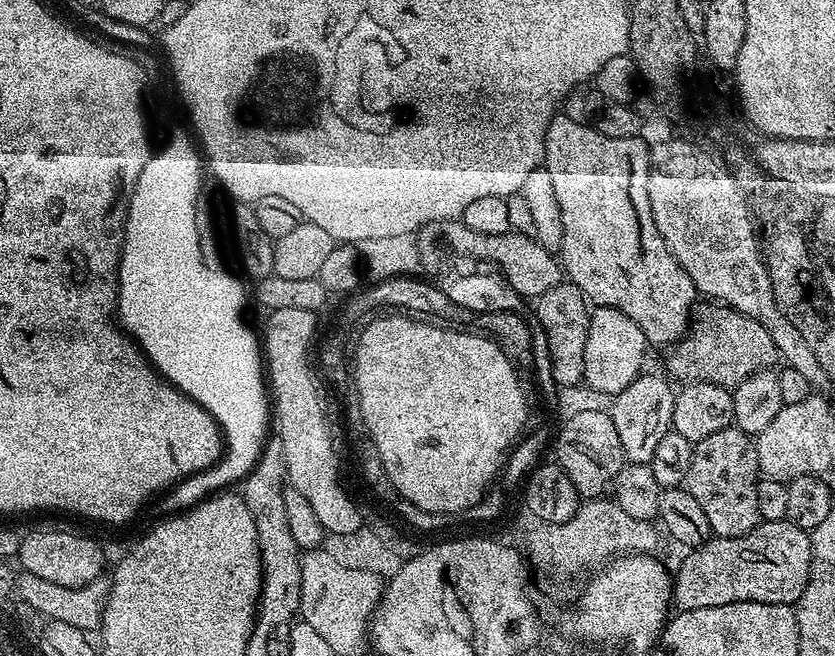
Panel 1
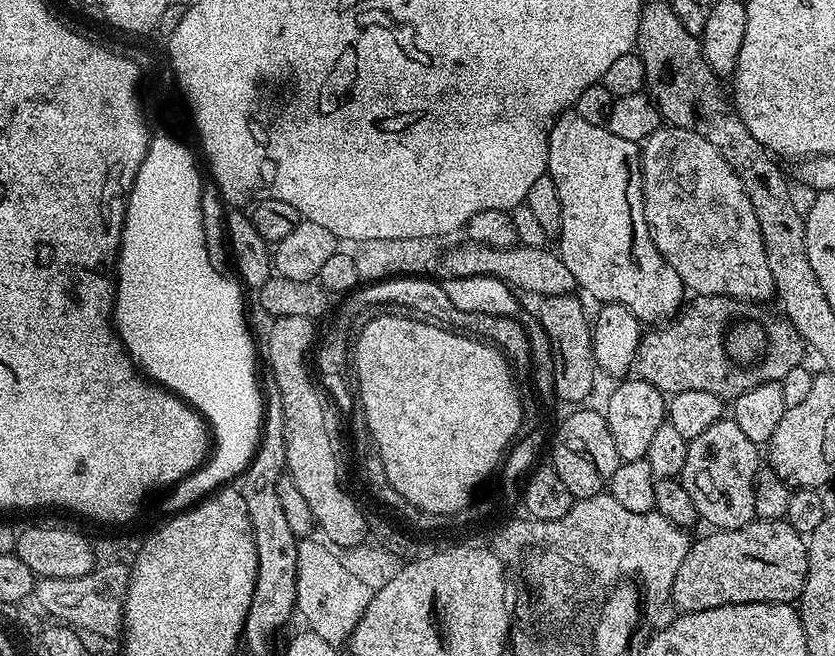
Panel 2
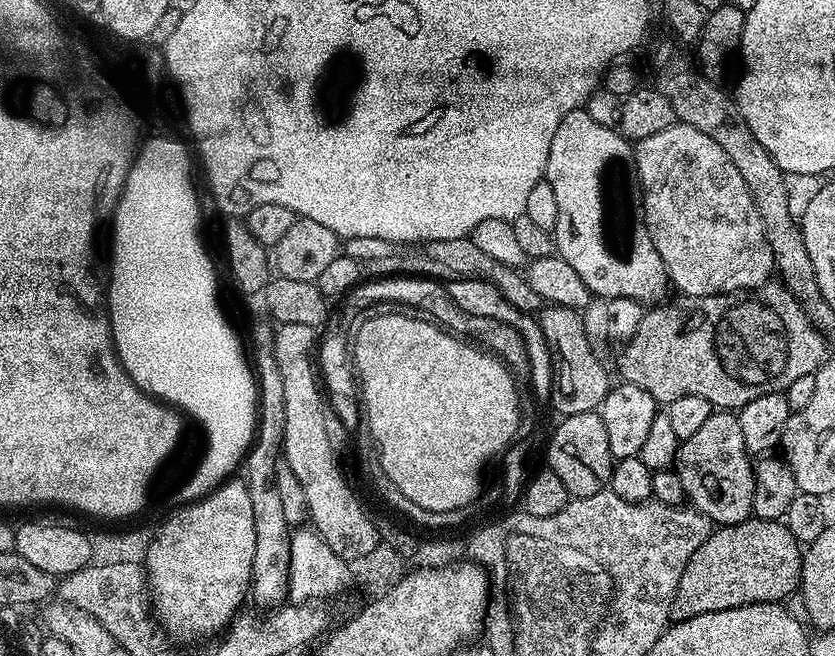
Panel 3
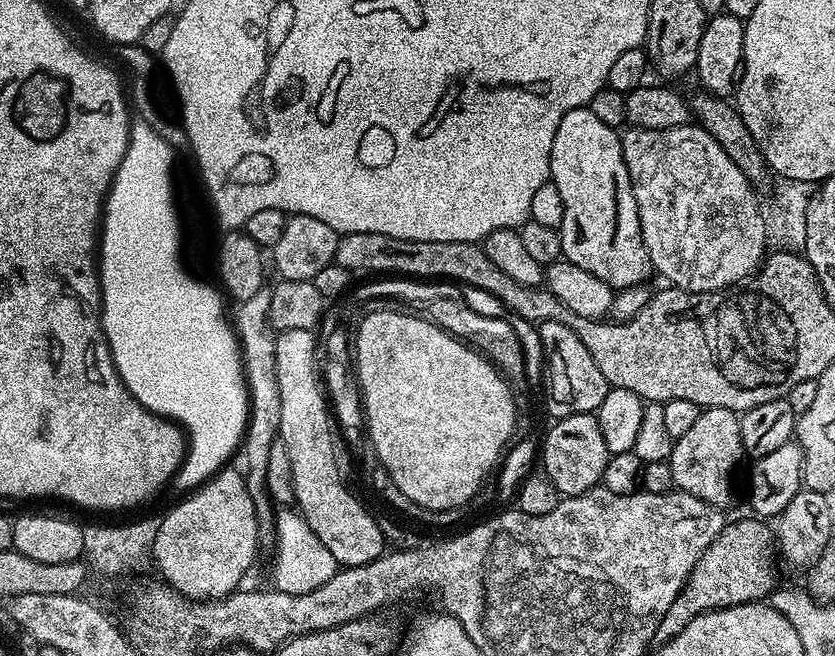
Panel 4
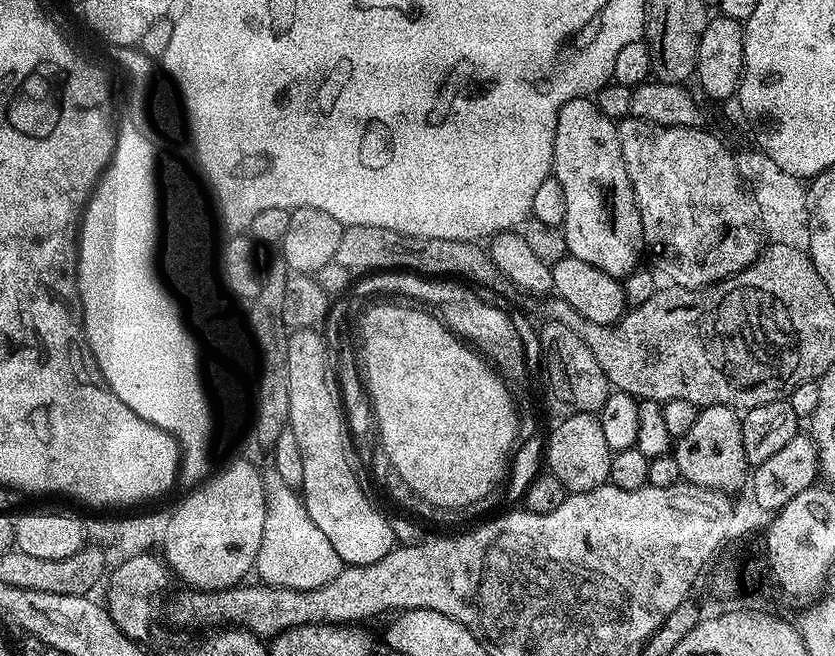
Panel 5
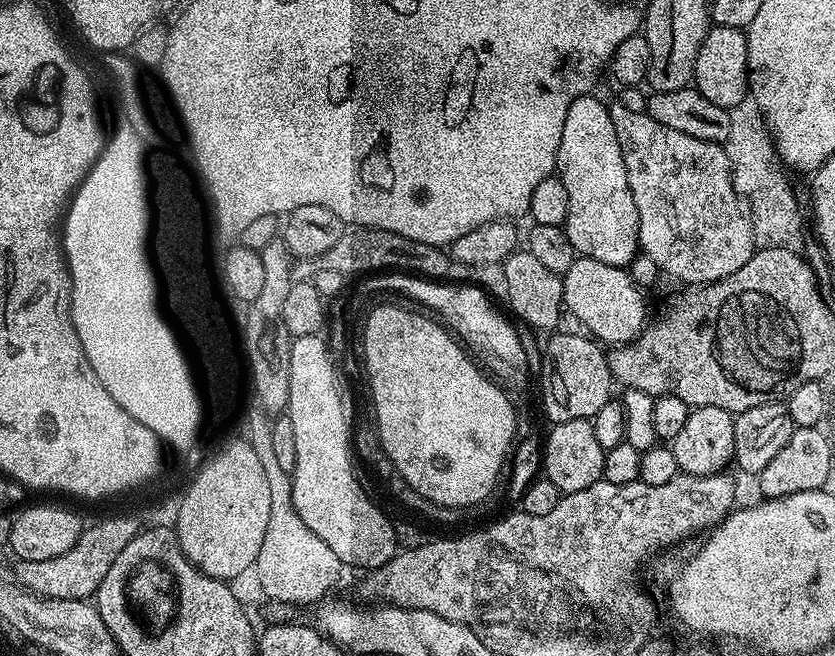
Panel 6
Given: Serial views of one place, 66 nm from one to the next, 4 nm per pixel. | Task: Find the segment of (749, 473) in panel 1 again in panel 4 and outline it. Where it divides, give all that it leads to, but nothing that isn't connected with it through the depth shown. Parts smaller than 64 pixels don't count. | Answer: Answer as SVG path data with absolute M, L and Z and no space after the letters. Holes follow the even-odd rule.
M705 408L694 426L674 440L670 463L674 470L674 485L681 492L702 498L707 504L725 506L732 500L736 471L746 453L742 446L740 416L725 408Z

